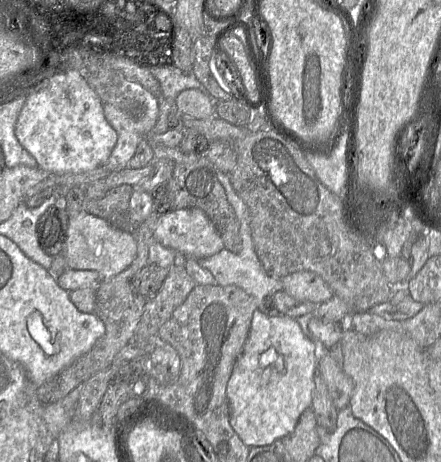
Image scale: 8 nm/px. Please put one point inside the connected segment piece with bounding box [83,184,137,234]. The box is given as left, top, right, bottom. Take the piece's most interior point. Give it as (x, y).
(114, 207)

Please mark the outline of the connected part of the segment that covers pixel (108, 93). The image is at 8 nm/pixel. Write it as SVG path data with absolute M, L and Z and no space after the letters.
M118 71L88 74L87 82L98 95L104 115L117 133L117 143L104 167L111 172L123 170L135 154L138 144L158 120L158 99L139 83L125 79Z

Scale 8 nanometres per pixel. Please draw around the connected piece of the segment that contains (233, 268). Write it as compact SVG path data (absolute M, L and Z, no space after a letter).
M217 170L217 177L225 189L226 196L229 203L232 205L235 214L240 223L240 236L242 240L242 250L239 253L233 253L227 250L226 248L222 249L217 254L214 254L210 257L199 259L198 262L200 266L209 270L218 285L227 286L235 285L242 288L248 294L253 296L256 301L257 308L270 316L282 315L271 303L271 297L278 291L283 290L282 278L275 278L268 275L256 254L254 243L252 239L251 226L250 226L250 214L248 208L244 201L234 190L230 174L226 174L220 170Z

